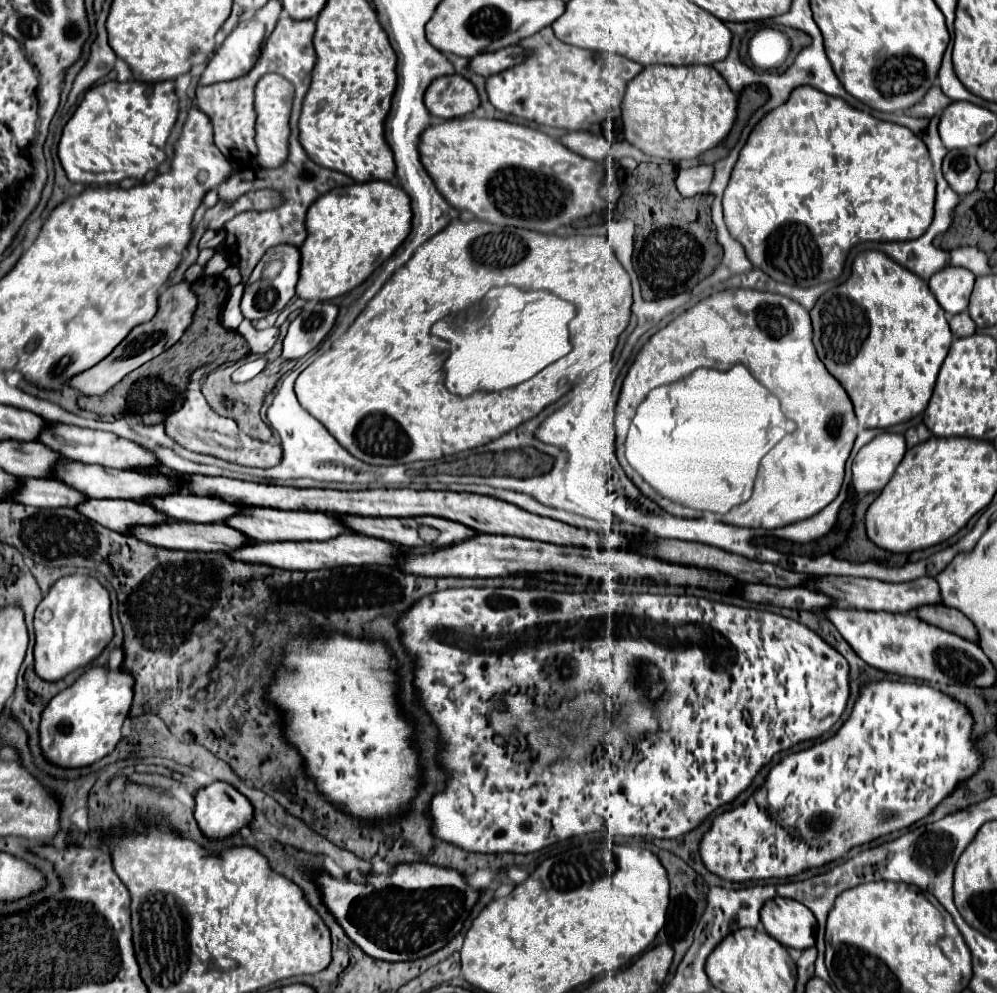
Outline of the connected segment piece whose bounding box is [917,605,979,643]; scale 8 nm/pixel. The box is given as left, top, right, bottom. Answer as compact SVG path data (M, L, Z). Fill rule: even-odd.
M941 605L941 607L919 607L917 609L917 615L931 623L931 625L937 625L945 631L951 631L959 637L965 637L973 643L979 643L979 633L977 633L977 627L957 609L953 607L947 607L947 605Z

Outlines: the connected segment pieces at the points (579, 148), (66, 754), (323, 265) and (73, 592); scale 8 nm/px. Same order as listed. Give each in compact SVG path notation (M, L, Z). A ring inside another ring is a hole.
M589 131L567 133L561 137L561 143L565 147L569 147L571 151L575 151L587 159L593 159L593 161L603 161L611 153L611 143L603 135L595 135Z
M101 665L101 667L87 669L83 675L77 677L77 681L71 687L57 693L41 715L39 733L41 733L41 749L45 757L55 765L83 767L109 755L121 739L123 721L129 717L129 709L133 703L133 681L135 677L129 671L125 671L125 667L111 669L109 665Z
M367 181L333 189L307 213L307 239L301 249L301 273L297 297L309 301L329 301L361 285L411 231L409 195L389 181Z
M65 575L53 583L49 593L41 599L35 611L35 671L45 681L59 681L67 673L87 665L95 659L103 647L113 639L113 623L111 623L111 599L109 591L89 575Z

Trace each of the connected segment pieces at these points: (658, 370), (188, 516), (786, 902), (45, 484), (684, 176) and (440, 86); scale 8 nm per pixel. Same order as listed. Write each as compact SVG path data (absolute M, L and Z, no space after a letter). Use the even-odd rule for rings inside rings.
M753 289L719 291L675 317L665 329L657 331L637 353L621 387L615 417L617 459L639 491L667 513L697 517L697 511L661 497L641 479L641 475L637 475L637 471L633 471L625 459L623 441L637 405L651 389L677 383L699 367L729 371L737 363L745 365L751 375L779 399L781 411L791 419L793 429L789 427L787 437L761 459L751 499L733 507L733 511L719 519L737 527L761 529L777 529L809 519L837 497L845 475L845 461L851 453L859 425L845 389L817 357L809 311L783 295Z
M169 495L169 499L147 499L161 511L169 511L177 521L191 521L191 523L225 523L229 517L235 517L241 507L231 505L217 497L205 495Z
M775 897L761 909L761 923L767 933L785 947L807 949L815 945L815 915L795 899Z
M25 479L25 495L17 503L33 507L77 507L89 497L57 479Z
M697 165L681 169L677 175L677 189L683 197L693 197L697 193L709 193L713 181L713 165Z
M447 75L429 85L425 105L429 113L439 119L455 119L473 113L479 107L479 95L473 83L465 77Z

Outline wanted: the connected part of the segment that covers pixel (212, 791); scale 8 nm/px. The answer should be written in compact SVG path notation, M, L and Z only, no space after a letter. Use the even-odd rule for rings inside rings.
M213 781L195 791L195 819L207 837L227 837L249 825L249 799L233 785Z

